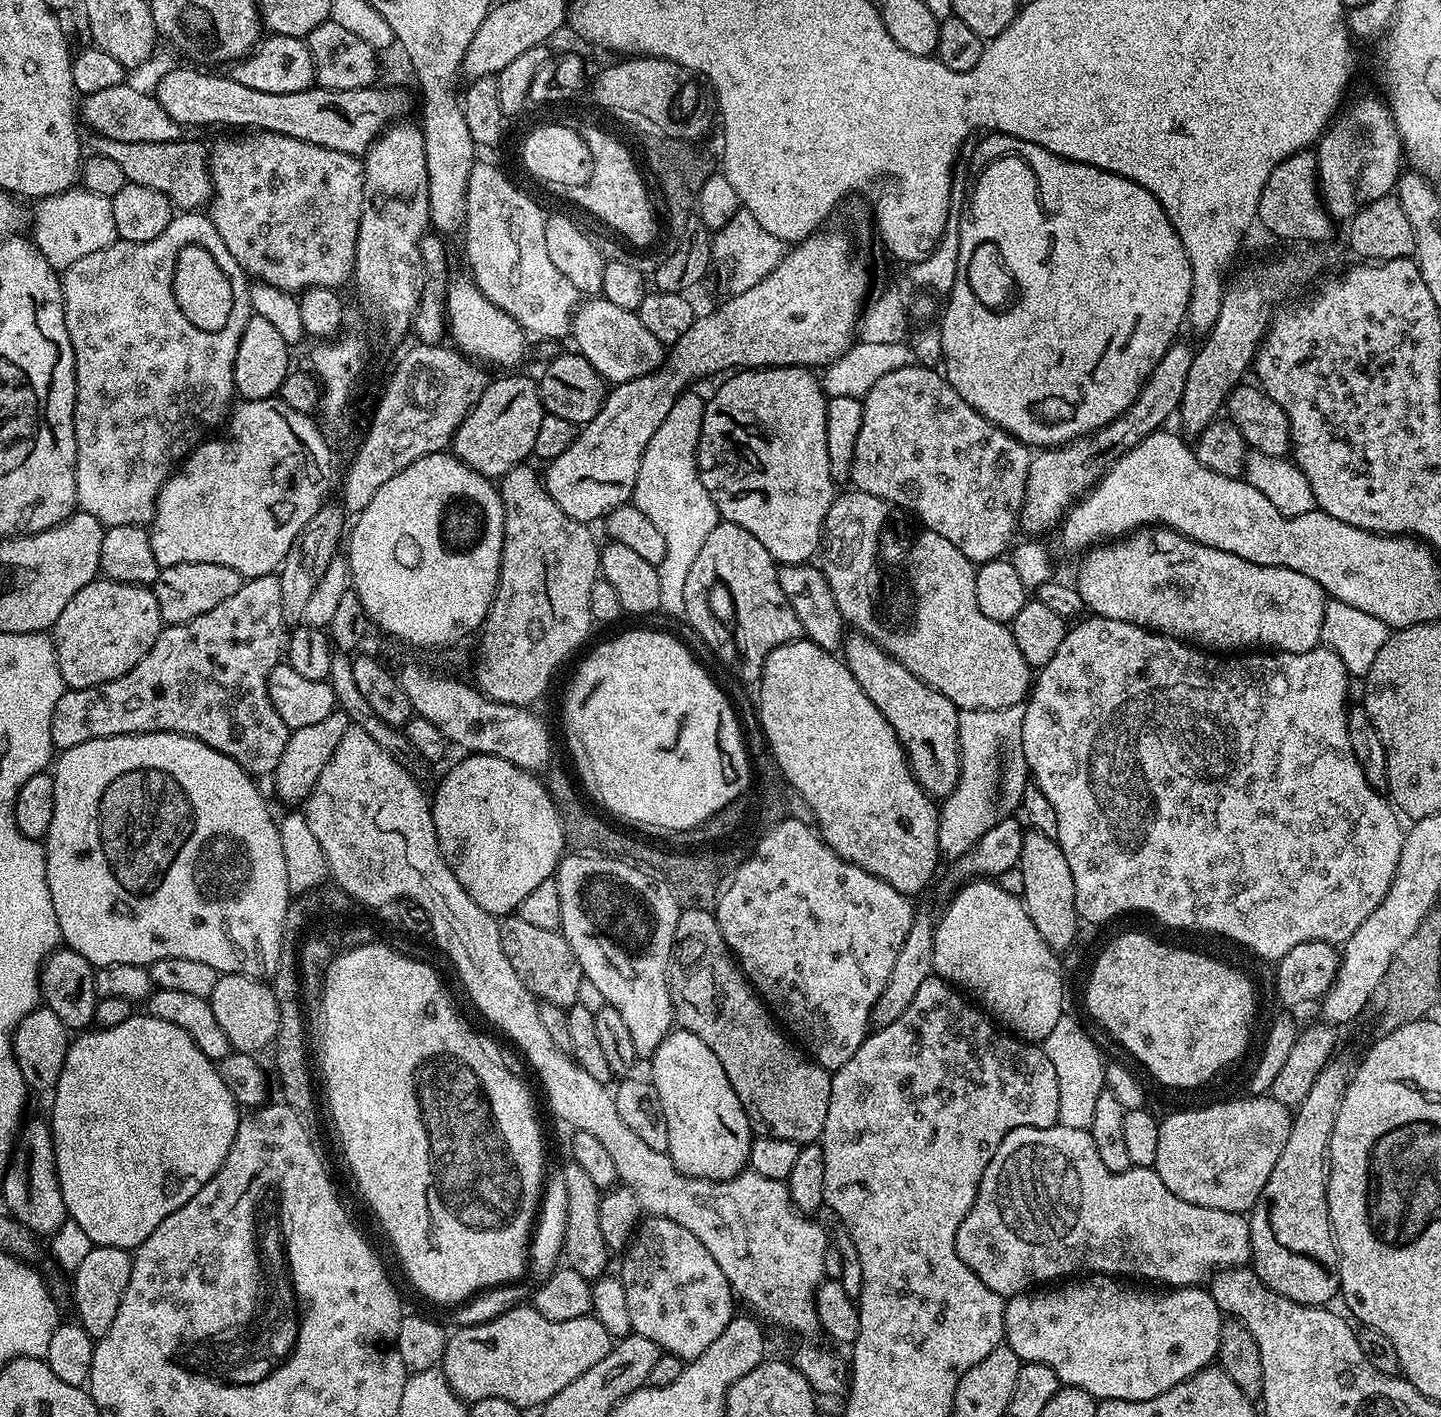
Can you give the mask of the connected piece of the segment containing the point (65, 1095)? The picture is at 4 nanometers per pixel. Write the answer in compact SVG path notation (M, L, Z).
M133 1014L126 1018L126 1022L118 1022L118 1026L101 1028L99 1030L84 1030L80 1036L68 1045L66 1062L62 1066L62 1074L58 1078L54 1091L51 1093L52 1116L50 1115L50 1127L52 1130L52 1145L56 1155L56 1173L62 1190L62 1198L66 1202L69 1220L78 1222L82 1226L82 1234L90 1238L94 1246L114 1246L115 1248L127 1248L135 1250L139 1248L158 1226L162 1226L164 1219L174 1210L186 1206L214 1174L226 1162L226 1154L230 1154L230 1146L234 1142L234 1134L238 1130L242 1112L236 1103L234 1094L226 1090L226 1082L222 1082L222 1074L219 1067L194 1046L194 1038L186 1034L186 1030L178 1030L170 1022L162 1022L162 1018L154 1018L147 1014Z

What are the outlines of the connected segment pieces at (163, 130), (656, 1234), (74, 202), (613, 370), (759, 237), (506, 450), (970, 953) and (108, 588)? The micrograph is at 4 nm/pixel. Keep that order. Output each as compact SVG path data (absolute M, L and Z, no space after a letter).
M131 82L98 90L98 94L83 97L78 104L78 116L93 128L97 136L128 143L174 143L185 139L185 129L156 101L151 91L139 92Z
M648 1216L636 1228L634 1239L623 1253L624 1261L620 1264L618 1275L626 1290L626 1307L630 1310L630 1326L632 1332L642 1338L650 1338L659 1346L661 1353L677 1356L679 1360L691 1362L706 1354L706 1349L714 1343L714 1338L730 1326L734 1315L732 1300L734 1293L726 1274L714 1262L710 1250L686 1230L686 1226L678 1226L678 1222L670 1222L670 1218Z
M77 186L53 196L45 196L37 204L40 205L36 208L36 217L30 220L30 236L36 249L54 269L74 266L78 258L86 258L86 254L94 254L94 250L106 250L106 246L118 239L114 226L114 206L107 196Z
M588 298L572 314L571 339L576 339L575 351L586 357L609 385L630 382L656 371L666 359L666 348L642 326L639 315L603 298Z
M743 210L736 212L726 226L715 229L711 242L714 272L724 279L729 288L727 291L733 296L750 290L750 286L758 286L758 282L762 282L762 278L782 262L786 251L784 241L774 238L774 234L766 234L766 230L754 222L754 214Z
M504 374L501 380L493 379L484 393L478 398L478 402L466 414L466 418L458 426L458 430L452 436L450 445L451 455L470 466L478 474L489 478L505 476L511 468L525 463L534 453L534 437L538 434L538 425L546 415L540 401L540 389L537 381L528 376L512 376L516 374Z
M973 878L960 886L956 892L956 897L949 902L944 917L939 917L936 920L933 973L939 976L941 980L947 980L949 984L963 990L993 1021L999 1022L1009 1033L1015 1034L1025 1042L1043 1042L1050 1034L1050 1030L1054 1030L1058 1018L1062 1018L1066 1014L1066 1008L1064 1008L1064 972L1060 969L1060 960L1061 957L1053 952L1050 946L1046 946L1042 934L1038 934L1038 930L1034 927L1034 922L1030 922L1030 914L1026 914L1023 899L1014 894L1006 894L1006 890L1002 890L1002 886L998 886L995 879L992 878Z
M97 578L70 598L50 635L65 685L89 688L122 678L122 674L134 670L146 658L161 631L158 598L151 587Z

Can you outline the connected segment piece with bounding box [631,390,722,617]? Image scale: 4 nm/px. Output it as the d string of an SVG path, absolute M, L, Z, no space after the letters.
M685 390L670 406L670 414L662 418L662 426L654 430L654 438L642 454L642 466L638 470L638 482L632 491L631 503L635 504L654 527L662 533L666 542L666 556L656 565L660 591L660 612L668 616L684 616L686 606L686 577L694 558L702 551L706 537L714 526L721 524L720 515L700 481L696 469L696 447L702 430L705 397L696 390Z

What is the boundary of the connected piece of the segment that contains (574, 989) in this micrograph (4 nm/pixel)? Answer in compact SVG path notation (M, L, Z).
M509 914L500 920L502 950L514 966L514 974L524 983L537 1001L545 1004L557 1004L562 1009L577 1003L578 986L584 979L584 972L570 950L570 942L558 930L542 930L531 922L525 922L521 916Z

